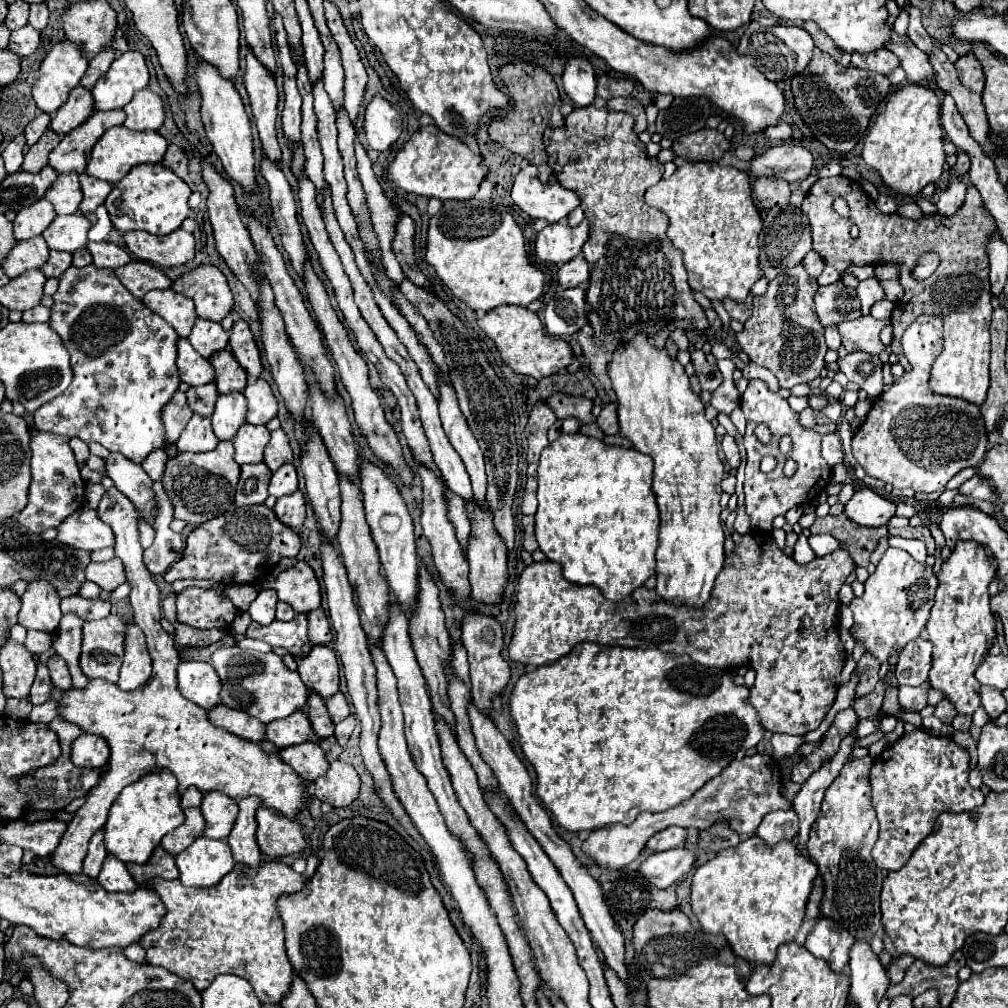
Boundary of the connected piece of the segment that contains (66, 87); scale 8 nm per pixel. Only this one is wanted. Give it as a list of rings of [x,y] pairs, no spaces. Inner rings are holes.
[[[56,43],[44,57],[32,89],[38,109],[44,113],[56,113],[58,107],[68,99],[70,89],[80,83],[86,69],[88,59],[76,43]]]

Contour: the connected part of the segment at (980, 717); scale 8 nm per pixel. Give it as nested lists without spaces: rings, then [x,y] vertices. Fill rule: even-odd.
[[[982,707],[976,709],[976,713],[972,715],[972,725],[970,725],[970,735],[972,735],[974,741],[978,741],[980,731],[982,731],[982,727],[984,727],[988,721],[990,721],[990,717],[986,715],[986,711],[982,711]]]

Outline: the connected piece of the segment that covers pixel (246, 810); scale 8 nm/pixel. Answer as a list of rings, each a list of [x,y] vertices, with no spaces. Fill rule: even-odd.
[[[238,799],[238,805],[240,813],[234,829],[228,835],[228,843],[232,847],[236,863],[246,863],[250,867],[256,867],[262,861],[262,853],[256,843],[256,819],[254,819],[254,813],[260,803]]]

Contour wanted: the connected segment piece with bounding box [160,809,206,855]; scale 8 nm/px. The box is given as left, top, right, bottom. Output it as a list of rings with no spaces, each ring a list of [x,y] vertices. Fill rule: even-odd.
[[[186,809],[184,813],[186,813],[186,821],[176,831],[170,831],[170,835],[166,835],[166,839],[162,839],[160,843],[164,851],[168,851],[170,855],[178,855],[190,843],[194,843],[194,839],[202,835],[204,825],[206,825],[200,809]]]

